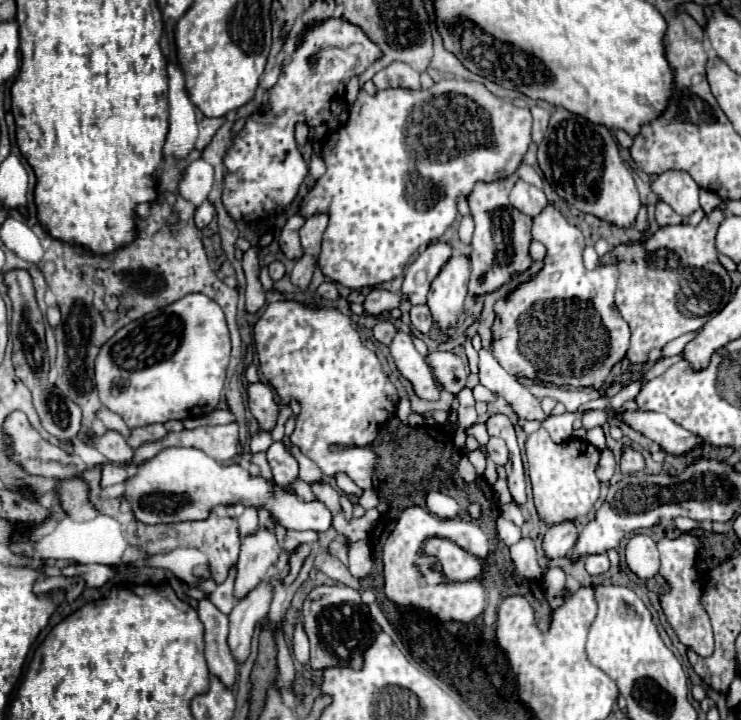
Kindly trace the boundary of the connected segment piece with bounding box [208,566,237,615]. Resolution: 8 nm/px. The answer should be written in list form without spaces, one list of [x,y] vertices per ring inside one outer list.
[[[232,566],[227,579],[208,597],[222,613],[227,615],[230,614],[237,602],[233,594],[235,577],[236,567]]]

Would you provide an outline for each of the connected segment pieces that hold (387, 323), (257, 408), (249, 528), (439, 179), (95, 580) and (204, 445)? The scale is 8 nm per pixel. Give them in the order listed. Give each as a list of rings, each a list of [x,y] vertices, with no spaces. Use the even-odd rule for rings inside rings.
[[[380,320],[380,322],[374,326],[372,332],[374,332],[374,338],[376,338],[380,344],[390,346],[398,330],[396,330],[396,326],[392,324],[392,320]]]
[[[254,382],[254,384],[248,384],[246,394],[248,394],[248,408],[256,416],[258,424],[264,424],[264,428],[272,430],[276,424],[276,414],[278,414],[272,388],[264,382]]]
[[[246,508],[238,516],[238,530],[240,530],[240,538],[258,532],[258,510],[256,508]]]
[[[440,80],[430,90],[388,88],[376,96],[360,90],[348,122],[326,134],[322,142],[326,174],[308,190],[300,208],[306,218],[316,212],[330,216],[318,256],[322,274],[350,290],[372,288],[400,276],[410,256],[420,246],[436,242],[454,222],[458,196],[468,196],[476,180],[488,182],[518,168],[532,142],[530,128],[530,108],[502,102],[478,82]]]
[[[72,564],[72,566],[66,566],[62,570],[62,574],[64,576],[80,576],[84,580],[86,588],[98,588],[98,586],[104,586],[116,574],[116,570],[110,566],[104,566],[104,564],[88,564],[88,566]]]
[[[232,422],[224,426],[198,426],[182,432],[168,432],[162,440],[144,442],[142,446],[138,446],[134,450],[132,462],[124,466],[136,466],[156,456],[156,452],[168,446],[192,446],[218,462],[226,462],[232,456],[236,456],[236,450],[238,450],[238,424]]]

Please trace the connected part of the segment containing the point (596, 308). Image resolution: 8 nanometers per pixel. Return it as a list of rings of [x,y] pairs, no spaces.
[[[548,204],[532,220],[532,238],[546,246],[544,268],[494,304],[496,318],[492,326],[490,352],[514,378],[538,380],[554,386],[600,388],[608,380],[612,368],[626,356],[630,342],[630,326],[614,304],[618,268],[614,264],[606,264],[594,270],[586,270],[582,262],[582,250],[586,246],[584,234],[580,228],[572,226],[552,204]]]

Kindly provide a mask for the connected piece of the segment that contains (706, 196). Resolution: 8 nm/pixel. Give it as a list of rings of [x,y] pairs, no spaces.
[[[702,190],[702,192],[700,192],[700,206],[702,206],[702,210],[704,210],[706,214],[712,212],[718,204],[720,204],[720,198],[718,198],[714,192],[708,192],[708,190]]]

